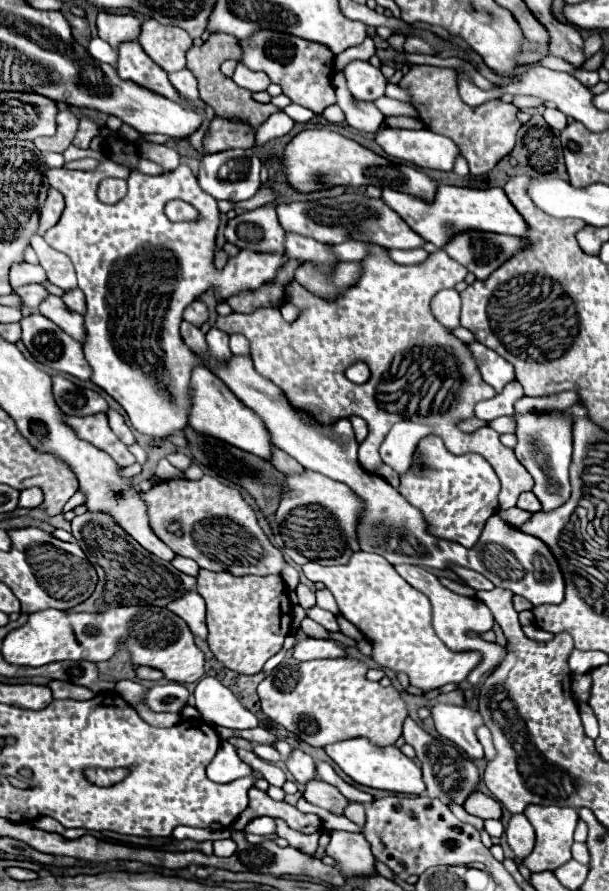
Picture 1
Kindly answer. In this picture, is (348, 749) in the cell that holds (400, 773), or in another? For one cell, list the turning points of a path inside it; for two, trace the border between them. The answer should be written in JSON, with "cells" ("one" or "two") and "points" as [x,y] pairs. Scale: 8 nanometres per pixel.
{"cells":"one","points":[[374,758]]}

